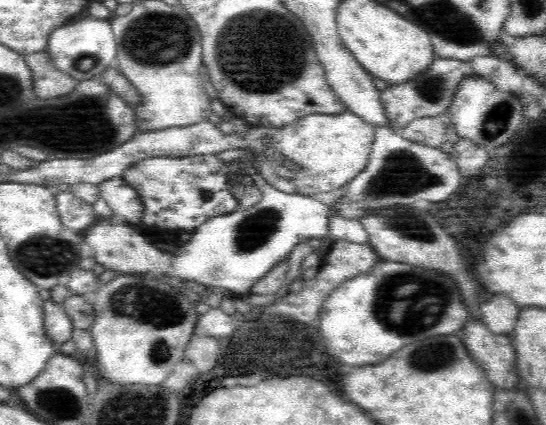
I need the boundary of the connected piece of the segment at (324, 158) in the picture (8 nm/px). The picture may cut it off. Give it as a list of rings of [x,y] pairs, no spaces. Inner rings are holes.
[[[346,110],[334,116],[306,116],[304,120],[296,120],[296,124],[273,129],[267,142],[275,148],[280,159],[288,158],[301,168],[289,173],[285,167],[278,166],[280,178],[288,177],[296,185],[296,192],[310,197],[317,192],[339,189],[362,172],[368,164],[374,139],[374,125]]]

